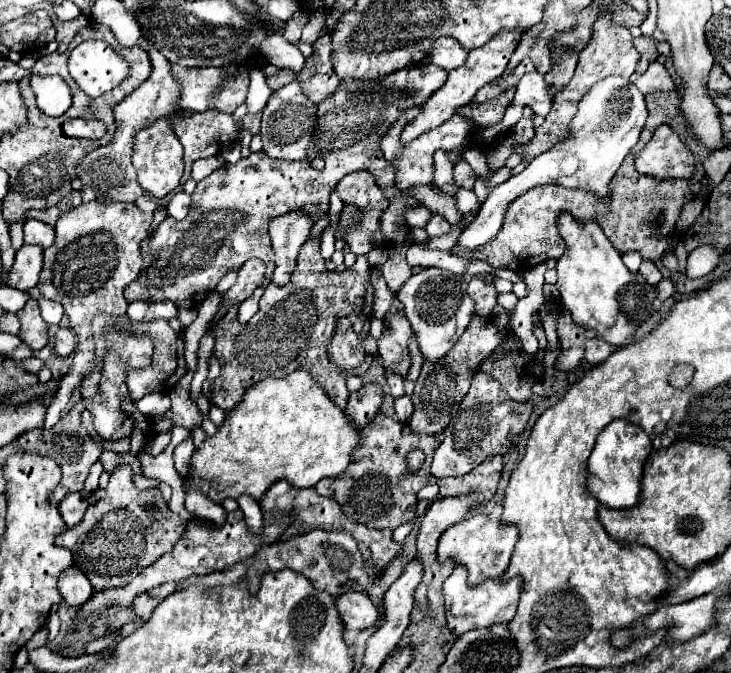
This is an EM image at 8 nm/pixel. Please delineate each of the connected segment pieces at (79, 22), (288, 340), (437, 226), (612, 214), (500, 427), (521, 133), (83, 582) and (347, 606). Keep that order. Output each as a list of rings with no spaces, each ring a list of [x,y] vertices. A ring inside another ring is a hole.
[[[79,16],[75,20],[69,20],[69,22],[59,22],[55,20],[55,28],[57,28],[57,42],[65,42],[69,44],[73,40],[73,36],[89,24],[89,18],[87,16]]]
[[[321,234],[317,238],[309,238],[297,258],[297,268],[289,280],[289,284],[285,286],[275,286],[273,282],[267,284],[261,302],[259,302],[259,312],[245,324],[241,326],[237,322],[235,310],[227,306],[227,298],[229,294],[225,294],[219,312],[215,314],[215,318],[211,320],[211,330],[215,330],[217,340],[215,340],[215,354],[219,358],[221,364],[221,376],[211,384],[211,400],[215,406],[223,408],[223,410],[233,410],[245,390],[265,378],[285,378],[287,374],[291,374],[297,368],[307,368],[311,374],[315,374],[317,382],[325,388],[325,392],[331,396],[333,402],[339,404],[339,408],[347,406],[347,388],[345,388],[345,372],[327,372],[327,344],[331,342],[331,334],[335,330],[335,320],[339,320],[341,316],[349,316],[349,318],[359,318],[363,316],[371,316],[371,306],[373,306],[373,286],[369,282],[369,274],[371,274],[371,266],[367,262],[367,256],[357,256],[357,262],[353,266],[349,266],[347,270],[339,272],[337,276],[319,276],[319,260],[321,260],[321,248],[319,248],[319,240]]]
[[[433,214],[431,222],[425,226],[425,230],[427,230],[427,234],[429,234],[429,236],[445,236],[445,234],[449,234],[449,232],[451,232],[451,224],[449,224],[443,216]]]
[[[673,90],[671,92],[653,92],[647,96],[651,96],[651,98],[647,98],[649,116],[647,116],[643,134],[641,134],[639,142],[635,144],[635,148],[631,150],[631,154],[623,160],[617,174],[613,176],[613,180],[609,184],[609,198],[599,198],[581,188],[571,190],[571,188],[563,188],[563,186],[541,186],[541,188],[529,190],[527,194],[521,196],[521,200],[511,202],[511,206],[507,208],[507,218],[505,218],[495,242],[489,242],[487,246],[483,246],[483,250],[479,250],[479,254],[461,254],[461,256],[487,260],[495,268],[511,268],[517,272],[525,272],[525,270],[533,268],[535,264],[545,262],[549,258],[557,260],[565,252],[565,242],[559,236],[557,220],[559,220],[561,212],[571,212],[573,218],[579,222],[597,220],[601,224],[605,236],[611,240],[611,244],[621,254],[625,254],[629,250],[637,250],[637,252],[641,252],[643,260],[649,260],[649,262],[661,260],[661,256],[665,254],[665,250],[671,244],[671,232],[675,230],[675,222],[679,220],[683,206],[695,198],[693,192],[689,190],[689,186],[693,182],[701,182],[701,178],[705,176],[703,162],[713,150],[707,148],[703,142],[695,140],[693,136],[689,136],[687,122],[683,118],[683,114],[679,114],[679,94],[677,92],[673,92]],[[661,124],[669,124],[675,130],[675,134],[683,136],[683,140],[689,144],[689,150],[697,158],[695,176],[691,180],[683,180],[683,184],[659,182],[659,180],[647,178],[635,170],[637,154],[645,148],[645,144],[651,140],[651,134]]]
[[[485,372],[475,374],[469,394],[463,398],[457,416],[449,422],[451,428],[443,430],[441,444],[435,450],[433,462],[431,462],[431,474],[435,478],[465,476],[475,466],[479,466],[483,460],[505,454],[509,450],[509,446],[513,444],[515,436],[525,430],[527,420],[533,412],[533,406],[529,402],[511,400],[509,394],[503,392],[503,386],[497,380],[491,380],[491,376],[487,380],[487,376],[489,374],[485,374]]]
[[[523,110],[523,118],[513,126],[513,132],[517,134],[517,142],[519,144],[527,144],[531,138],[533,138],[533,112],[531,110]]]
[[[71,566],[59,576],[59,592],[69,606],[83,606],[93,596],[93,586],[79,568]]]
[[[351,592],[351,594],[341,594],[337,598],[339,614],[343,618],[345,628],[353,630],[365,630],[371,628],[379,622],[381,612],[379,608],[371,602],[371,598],[363,592]]]

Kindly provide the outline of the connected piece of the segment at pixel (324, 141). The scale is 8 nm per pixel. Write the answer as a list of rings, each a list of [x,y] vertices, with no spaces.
[[[435,64],[411,68],[411,70],[399,70],[395,74],[389,74],[387,78],[381,78],[379,82],[341,82],[339,90],[327,100],[317,106],[317,126],[311,140],[311,146],[307,150],[307,160],[301,162],[289,162],[289,160],[273,160],[265,152],[255,152],[249,158],[241,158],[237,164],[225,164],[211,172],[207,178],[197,182],[193,196],[191,210],[185,220],[177,222],[173,218],[165,218],[155,234],[147,236],[141,242],[141,250],[155,258],[155,264],[145,268],[135,282],[131,282],[125,290],[125,300],[131,302],[175,302],[177,308],[197,308],[209,292],[215,290],[219,278],[229,268],[241,268],[249,258],[261,258],[267,264],[267,272],[275,270],[273,262],[273,248],[269,240],[269,222],[277,218],[279,214],[299,210],[301,206],[321,206],[321,214],[329,208],[329,194],[335,188],[335,184],[353,170],[371,170],[377,174],[381,188],[393,186],[395,182],[395,170],[393,166],[383,158],[379,150],[379,138],[387,132],[391,122],[399,116],[399,110],[409,108],[411,104],[419,106],[431,90],[437,90],[443,86],[443,78],[447,78],[447,72]]]

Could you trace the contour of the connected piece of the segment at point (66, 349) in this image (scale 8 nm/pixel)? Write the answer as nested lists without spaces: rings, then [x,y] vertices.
[[[59,328],[59,330],[57,330],[57,336],[55,336],[55,340],[53,340],[53,350],[55,350],[55,354],[59,354],[59,356],[69,356],[69,354],[73,352],[73,348],[75,348],[75,340],[77,340],[77,336],[75,336],[69,328]]]

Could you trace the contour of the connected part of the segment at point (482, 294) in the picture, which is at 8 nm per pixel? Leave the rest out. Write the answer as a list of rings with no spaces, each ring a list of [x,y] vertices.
[[[471,276],[467,292],[471,298],[475,298],[475,314],[479,316],[491,316],[495,304],[497,304],[497,290],[491,282],[487,282],[483,276]]]

